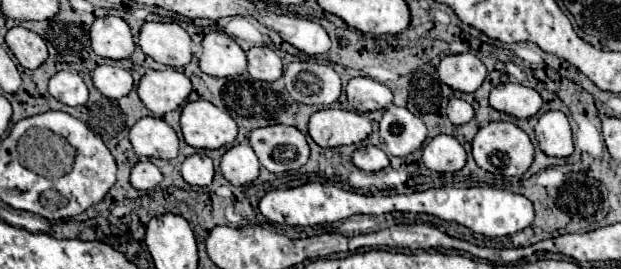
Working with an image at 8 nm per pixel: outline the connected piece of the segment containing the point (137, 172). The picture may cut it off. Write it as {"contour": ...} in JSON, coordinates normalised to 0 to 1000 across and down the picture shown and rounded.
{"contour":[[[225,595],[225,602],[213,625],[209,677],[213,677],[213,691],[216,691],[219,706],[235,714],[235,706],[251,699],[251,691],[261,677],[261,647],[258,647],[258,632],[254,632],[242,595]]]}

